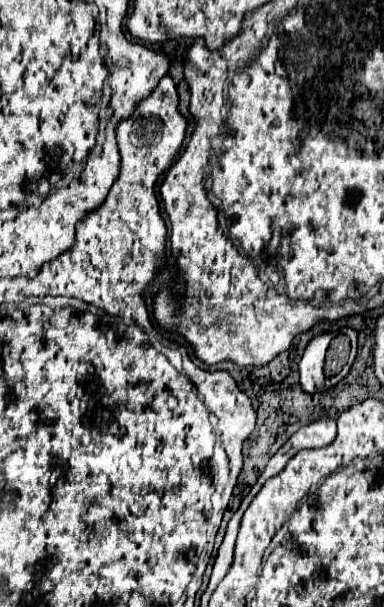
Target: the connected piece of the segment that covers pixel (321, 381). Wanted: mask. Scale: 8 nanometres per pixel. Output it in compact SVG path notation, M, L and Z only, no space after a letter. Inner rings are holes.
M343 327L340 329L340 333L349 338L351 351L346 365L334 376L334 379L326 379L326 377L324 377L322 365L324 365L326 349L328 349L330 341L336 337L336 333L318 335L318 337L314 337L314 339L310 341L310 345L306 347L304 357L300 359L300 387L302 387L304 393L312 395L312 393L320 393L320 391L331 389L350 372L358 352L358 331L351 327Z

